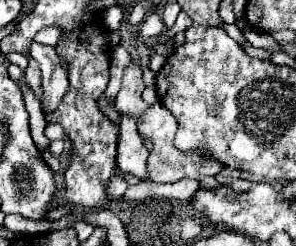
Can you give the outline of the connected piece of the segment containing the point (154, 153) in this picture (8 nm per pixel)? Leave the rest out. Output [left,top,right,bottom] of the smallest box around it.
[137,103,223,183]

